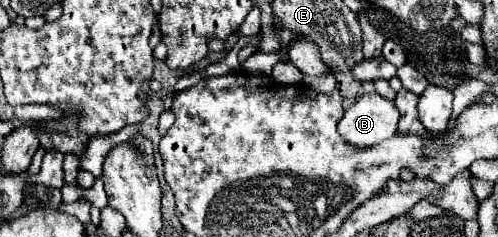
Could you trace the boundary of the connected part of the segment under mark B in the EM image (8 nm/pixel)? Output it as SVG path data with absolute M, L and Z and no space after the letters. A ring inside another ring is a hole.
M378 93L362 95L338 123L340 135L360 149L378 145L398 129L398 107Z

